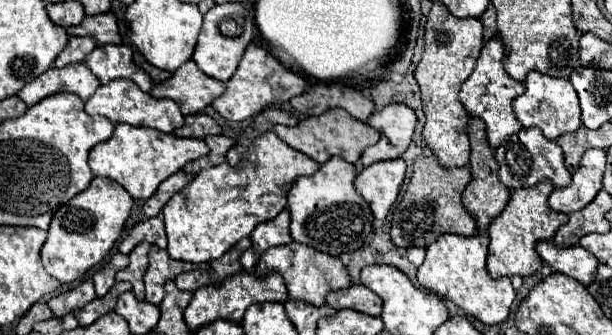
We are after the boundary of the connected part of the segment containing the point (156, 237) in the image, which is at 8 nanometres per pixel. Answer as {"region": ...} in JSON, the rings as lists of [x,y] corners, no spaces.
{"region":[[[163,214],[149,218],[145,222],[139,222],[119,244],[121,254],[129,254],[137,244],[141,242],[151,242],[159,248],[167,248],[167,238],[165,238],[165,226],[163,226]]]}

